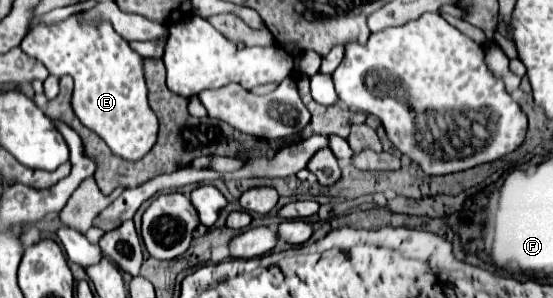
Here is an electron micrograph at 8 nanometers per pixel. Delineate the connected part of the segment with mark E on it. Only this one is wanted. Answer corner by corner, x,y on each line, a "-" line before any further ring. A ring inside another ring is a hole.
68,18
56,24
36,24
20,44
22,52
42,62
52,76
72,76
74,78
74,92
78,100
72,100
72,108
80,122
96,132
110,150
126,160
140,160
150,148
156,144
158,134
158,118
148,106
148,90
144,84
144,58
130,48
130,44
110,26
106,20
88,22
84,18

